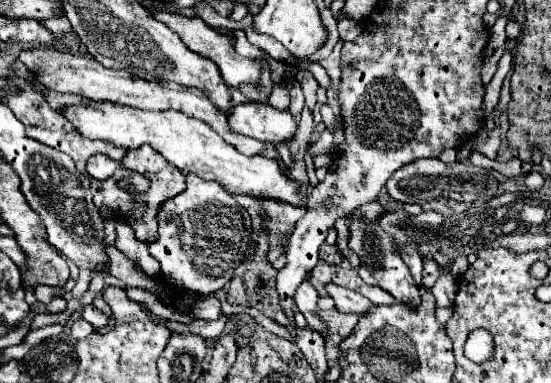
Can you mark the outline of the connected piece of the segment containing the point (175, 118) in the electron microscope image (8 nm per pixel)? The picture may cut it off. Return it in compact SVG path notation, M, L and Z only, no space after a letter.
M108 101L88 103L88 105L72 105L66 107L64 113L74 121L74 127L90 139L106 139L116 143L118 147L138 149L142 143L152 145L158 153L166 157L172 165L176 165L184 175L194 173L202 179L216 181L228 189L232 195L250 195L256 199L280 199L290 205L300 205L300 181L292 179L288 171L280 167L276 159L268 159L264 155L244 155L234 145L226 143L214 129L210 129L204 121L186 117L178 111L140 111L124 105L114 105Z

